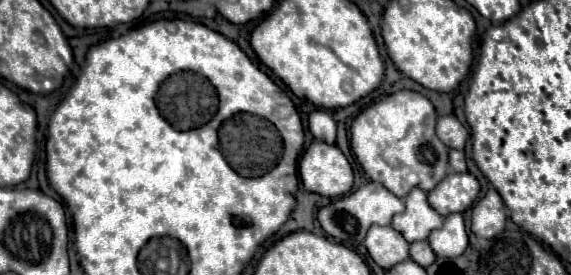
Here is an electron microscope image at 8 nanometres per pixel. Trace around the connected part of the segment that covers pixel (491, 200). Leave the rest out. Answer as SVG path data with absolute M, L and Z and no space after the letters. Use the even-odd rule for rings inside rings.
M494 188L472 208L472 232L482 238L494 238L504 230L506 206Z

